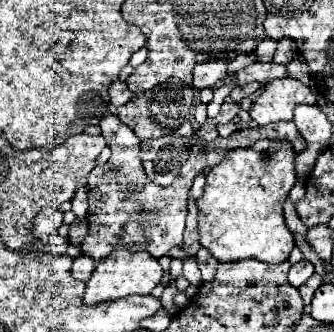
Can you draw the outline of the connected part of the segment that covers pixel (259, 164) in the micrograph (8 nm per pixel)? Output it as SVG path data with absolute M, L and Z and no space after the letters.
M264 138L248 148L230 150L220 164L206 174L204 196L196 202L200 216L200 244L220 262L256 258L270 264L288 260L294 236L284 222L284 202L296 184L296 152L286 140Z

